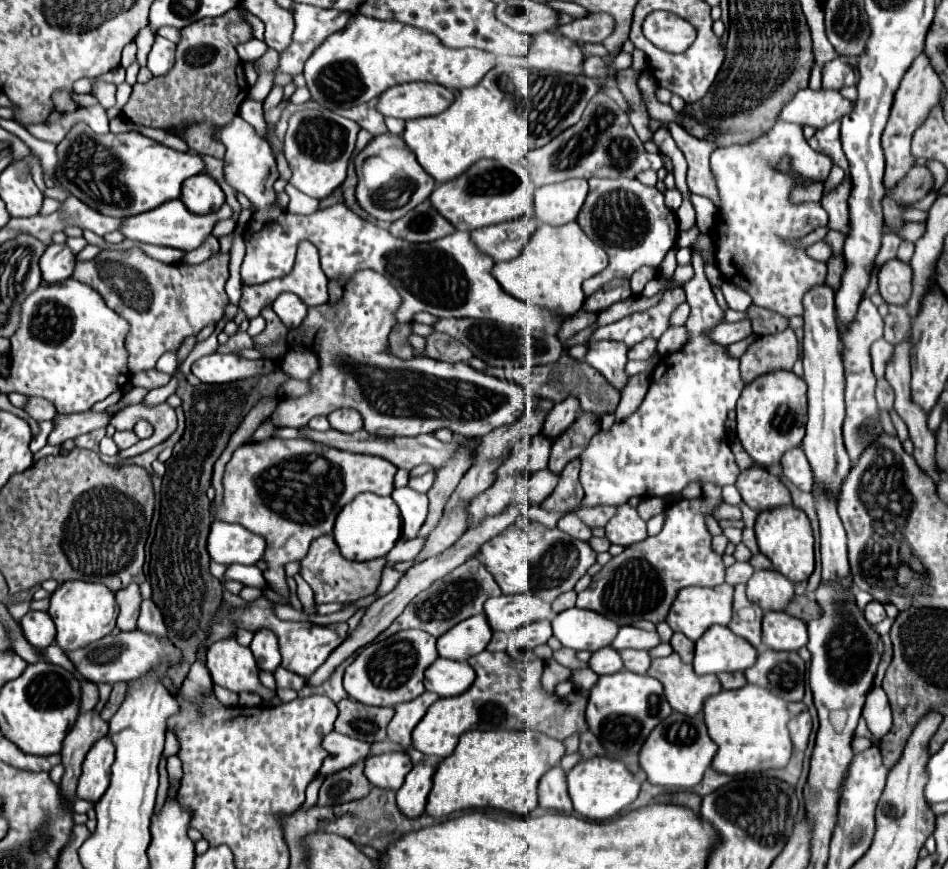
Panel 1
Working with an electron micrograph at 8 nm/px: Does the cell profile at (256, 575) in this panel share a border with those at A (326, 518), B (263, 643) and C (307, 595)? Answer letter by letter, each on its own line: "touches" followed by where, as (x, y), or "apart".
A: touches (265, 578)
B: apart
C: apart

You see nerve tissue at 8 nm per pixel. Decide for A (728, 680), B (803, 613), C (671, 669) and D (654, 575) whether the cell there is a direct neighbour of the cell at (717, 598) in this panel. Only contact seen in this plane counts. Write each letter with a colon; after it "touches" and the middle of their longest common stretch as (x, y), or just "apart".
A: apart
B: apart
C: apart
D: touches (686, 587)

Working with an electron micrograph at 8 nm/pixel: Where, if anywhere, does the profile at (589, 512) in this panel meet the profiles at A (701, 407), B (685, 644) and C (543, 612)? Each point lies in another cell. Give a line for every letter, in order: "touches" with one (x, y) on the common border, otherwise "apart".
A: touches (598, 505)
B: apart
C: apart

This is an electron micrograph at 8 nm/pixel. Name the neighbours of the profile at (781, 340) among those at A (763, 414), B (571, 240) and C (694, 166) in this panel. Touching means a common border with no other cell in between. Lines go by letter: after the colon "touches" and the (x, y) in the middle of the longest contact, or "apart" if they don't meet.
A: touches (768, 373)
B: apart
C: apart

